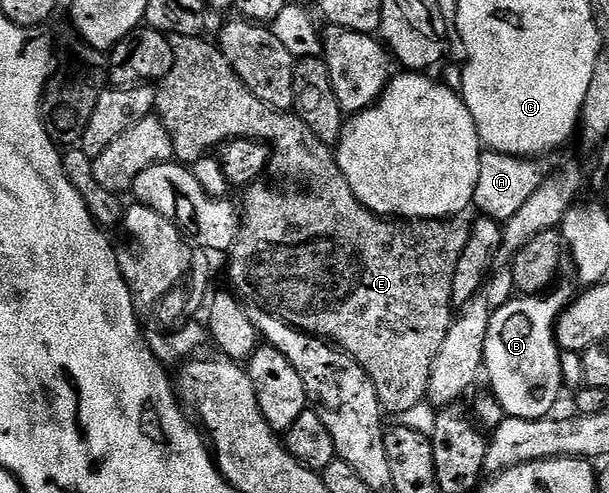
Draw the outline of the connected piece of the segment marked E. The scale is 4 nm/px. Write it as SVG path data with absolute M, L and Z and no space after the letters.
M171 36L169 41L173 47L173 65L169 73L156 85L157 104L155 115L157 119L163 122L167 134L171 138L174 157L180 163L191 166L214 146L222 144L224 140L246 136L252 140L260 140L261 143L268 144L271 153L269 168L279 179L294 180L295 183L301 184L301 188L268 188L265 182L258 182L244 193L244 196L246 195L245 208L243 204L239 212L237 240L234 241L233 247L227 256L227 259L229 259L229 280L234 284L232 287L235 289L236 295L250 305L257 304L253 306L277 316L280 320L287 322L291 327L297 328L301 332L309 332L313 336L319 336L332 342L342 352L352 356L371 378L371 382L381 399L382 409L386 413L402 414L411 410L412 407L419 406L429 394L429 375L431 374L431 366L435 362L435 354L439 354L439 346L443 346L443 338L447 338L447 330L453 325L455 319L455 305L453 303L455 266L459 262L459 254L463 254L463 246L467 244L468 227L464 223L461 225L462 221L457 218L448 220L403 220L376 216L374 212L367 210L355 198L347 178L341 173L341 167L337 164L334 149L328 144L319 142L319 138L315 138L315 134L311 134L307 122L300 120L296 112L292 110L276 112L271 106L259 102L259 98L255 98L255 94L251 94L251 90L247 90L247 86L235 74L235 70L231 70L231 62L227 62L227 58L223 58L223 54L216 43L209 41L208 44L205 38L201 36Z

